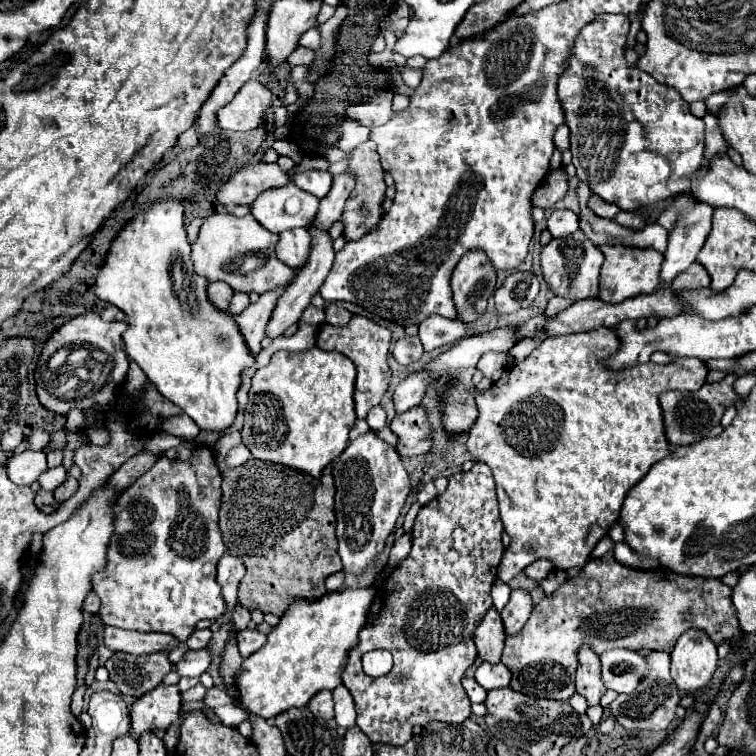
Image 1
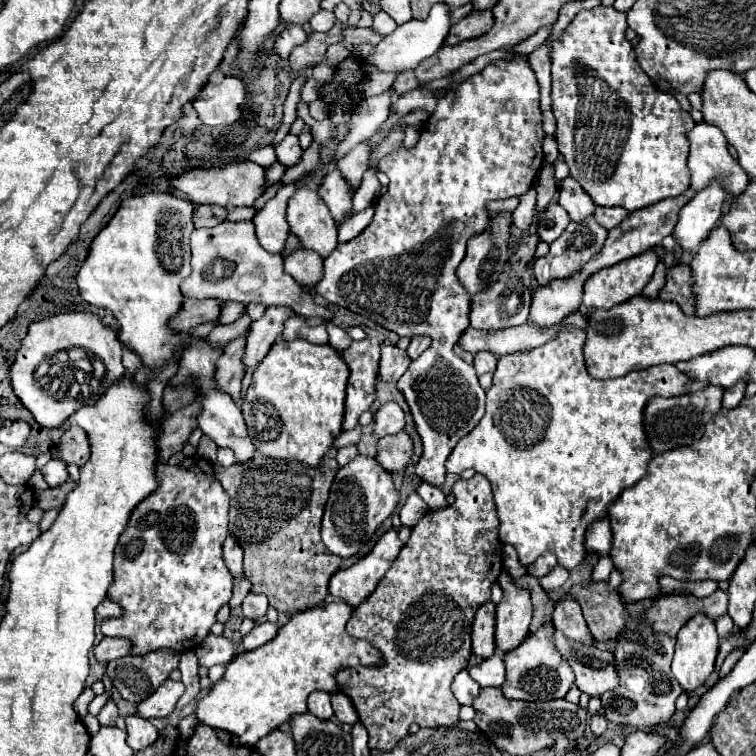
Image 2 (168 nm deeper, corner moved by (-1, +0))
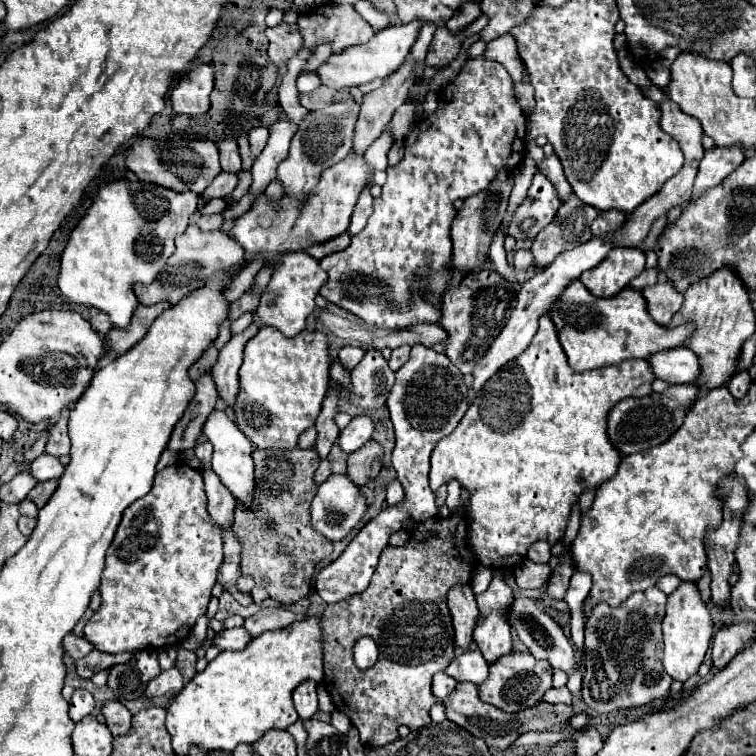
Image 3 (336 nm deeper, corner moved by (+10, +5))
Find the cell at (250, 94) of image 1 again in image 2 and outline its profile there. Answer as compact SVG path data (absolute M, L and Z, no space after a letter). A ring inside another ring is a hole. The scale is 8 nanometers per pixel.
M224 76L222 82L206 82L194 98L198 118L206 126L224 126L242 120L240 106L246 102L244 86L234 76Z

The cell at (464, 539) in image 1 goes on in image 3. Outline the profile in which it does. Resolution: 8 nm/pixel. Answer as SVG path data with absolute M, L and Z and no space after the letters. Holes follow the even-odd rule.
M461 487L461 505L445 519L427 519L417 523L409 533L403 547L387 545L379 557L379 565L373 573L369 587L339 603L327 605L323 611L323 641L325 641L325 687L333 697L333 703L343 711L351 723L359 729L363 747L383 747L399 737L397 727L407 725L411 731L431 723L429 709L437 703L433 697L431 681L437 671L443 671L455 657L453 623L447 607L447 591L455 585L471 583L473 571L479 559L467 541L467 505L469 491ZM361 637L373 637L379 647L379 659L371 669L357 669L353 663L353 643Z

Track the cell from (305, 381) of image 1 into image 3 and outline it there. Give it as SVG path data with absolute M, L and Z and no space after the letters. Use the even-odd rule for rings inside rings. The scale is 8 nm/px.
M261 327L247 343L243 365L239 369L241 389L235 399L235 423L257 449L295 449L299 435L315 425L321 403L329 391L329 339L321 331L301 331L297 337L285 337L273 327Z

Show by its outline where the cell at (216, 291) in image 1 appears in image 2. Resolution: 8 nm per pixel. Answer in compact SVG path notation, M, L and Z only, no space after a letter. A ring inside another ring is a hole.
M188 298L184 300L180 312L172 318L172 324L168 324L174 332L184 332L188 334L194 326L214 320L220 316L220 308L218 308L218 300L194 300ZM216 306L216 308L214 308ZM216 312L216 316L214 316Z

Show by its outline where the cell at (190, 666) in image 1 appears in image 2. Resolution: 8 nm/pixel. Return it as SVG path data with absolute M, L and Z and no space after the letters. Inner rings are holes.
M208 634L202 640L202 644L196 648L200 666L206 666L206 668L214 664L228 664L238 652L240 652L238 644L234 644L226 636L214 636L214 634Z

